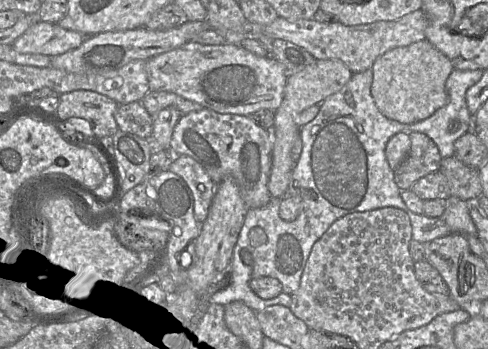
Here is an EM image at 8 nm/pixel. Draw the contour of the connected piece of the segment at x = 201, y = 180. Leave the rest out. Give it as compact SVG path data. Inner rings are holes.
M180 155L170 165L170 171L179 175L190 188L194 198L194 216L203 223L208 215L216 184L206 170L193 158Z

